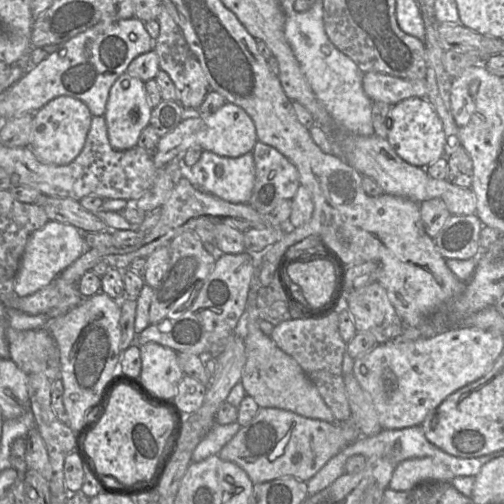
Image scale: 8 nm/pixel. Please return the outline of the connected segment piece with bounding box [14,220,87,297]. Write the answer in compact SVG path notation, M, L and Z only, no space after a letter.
M49 220L42 228L34 231L27 241L15 279L15 294L25 297L46 287L64 269L74 263L86 249L86 241L76 227Z

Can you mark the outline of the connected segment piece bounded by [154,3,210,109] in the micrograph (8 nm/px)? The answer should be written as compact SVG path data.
M161 3L161 12L157 21L160 24L160 33L158 38L154 40L154 50L159 58L160 69L165 71L173 81L179 94L180 104L184 108L199 109L210 91L204 70L190 49L181 28L163 3Z

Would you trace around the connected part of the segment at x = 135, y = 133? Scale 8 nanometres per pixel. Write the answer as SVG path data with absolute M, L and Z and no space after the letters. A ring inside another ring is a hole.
M127 72L118 77L110 89L104 115L110 145L120 151L137 146L142 130L150 125L152 109L144 81Z

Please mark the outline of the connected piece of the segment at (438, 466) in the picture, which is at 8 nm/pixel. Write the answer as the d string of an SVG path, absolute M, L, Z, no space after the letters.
M410 458L396 467L388 488L408 491L425 481L452 481L454 477L451 470L438 459Z

